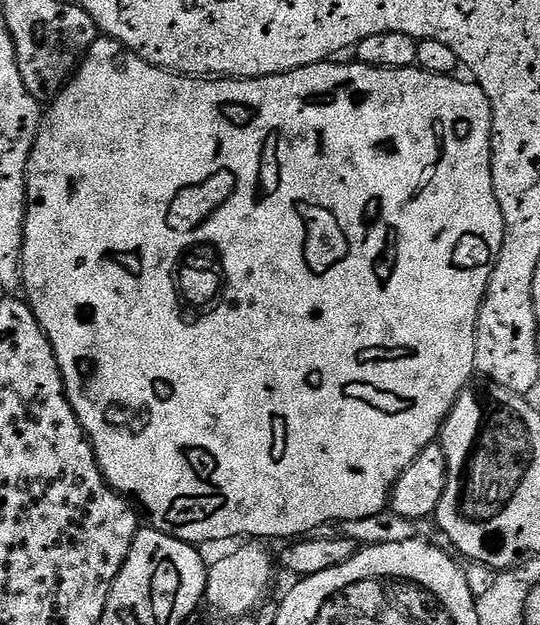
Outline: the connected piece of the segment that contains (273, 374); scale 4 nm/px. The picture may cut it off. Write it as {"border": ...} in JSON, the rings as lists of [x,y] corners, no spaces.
{"border":[[[100,36],[100,37],[99,37],[99,38],[98,38],[98,39],[97,39],[97,40],[96,40],[96,41],[95,41],[95,42],[93,42],[93,44],[92,44],[92,45],[91,45],[91,50],[90,50],[90,51],[88,51],[88,53],[87,53],[87,56],[86,56],[86,57],[84,57],[84,58],[83,58],[83,60],[82,60],[82,61],[80,61],[80,62],[79,62],[79,64],[78,64],[78,66],[77,66],[77,68],[76,68],[76,70],[75,70],[75,72],[74,72],[74,74],[73,74],[73,76],[72,76],[72,78],[71,78],[71,80],[70,80],[70,81],[68,81],[68,82],[67,82],[67,84],[66,84],[66,85],[64,85],[64,86],[63,86],[63,90],[62,90],[62,91],[60,91],[60,92],[59,92],[59,94],[57,94],[57,96],[56,96],[56,97],[55,97],[55,99],[54,99],[54,101],[52,101],[52,102],[50,102],[50,105],[49,105],[49,108],[48,108],[48,109],[51,109],[51,110],[49,110],[49,111],[48,111],[48,113],[47,113],[47,114],[45,114],[45,115],[44,115],[44,114],[42,114],[42,117],[41,117],[41,120],[40,120],[40,122],[39,122],[39,133],[38,133],[38,134],[37,134],[37,135],[36,135],[36,137],[35,137],[35,145],[34,145],[34,146],[33,146],[33,148],[32,148],[32,149],[31,149],[31,158],[30,158],[30,159],[29,159],[29,163],[28,163],[28,164],[27,164],[27,218],[26,218],[26,219],[25,219],[25,223],[24,223],[24,224],[23,224],[23,287],[22,287],[22,292],[23,292],[23,293],[24,293],[24,294],[25,294],[25,300],[26,300],[26,302],[27,302],[27,304],[28,304],[28,305],[30,305],[30,306],[31,306],[31,310],[32,310],[32,311],[33,311],[33,315],[34,315],[34,316],[35,316],[35,318],[36,318],[36,319],[37,319],[37,323],[38,323],[38,324],[39,324],[39,326],[41,326],[41,327],[42,327],[42,329],[43,329],[43,330],[44,330],[44,331],[45,331],[45,335],[46,335],[46,336],[47,336],[47,338],[48,338],[48,339],[49,339],[49,343],[50,343],[50,344],[51,344],[51,346],[52,346],[52,347],[53,347],[53,355],[57,355],[57,367],[58,367],[58,368],[59,368],[59,370],[60,370],[60,371],[61,371],[61,375],[62,375],[62,376],[63,376],[63,386],[64,386],[64,387],[65,387],[65,391],[66,391],[66,392],[67,392],[67,398],[68,398],[68,399],[69,399],[69,403],[70,403],[70,404],[71,404],[71,406],[72,406],[72,407],[73,407],[73,411],[74,411],[74,412],[75,412],[75,414],[76,414],[76,415],[77,415],[77,419],[78,419],[78,420],[79,420],[79,422],[80,422],[80,423],[81,423],[81,427],[82,427],[82,428],[83,428],[83,430],[84,430],[84,431],[85,431],[85,432],[86,432],[86,433],[87,433],[87,438],[88,438],[88,439],[89,439],[89,440],[90,440],[90,441],[91,441],[91,446],[92,446],[92,447],[93,447],[93,451],[94,451],[94,452],[95,452],[95,458],[96,458],[96,459],[97,459],[97,463],[98,463],[98,464],[99,464],[99,469],[100,469],[100,471],[101,471],[101,472],[103,472],[103,477],[104,477],[104,478],[105,478],[105,480],[107,480],[107,484],[108,484],[108,485],[110,485],[110,486],[111,486],[111,488],[112,488],[112,489],[114,489],[114,490],[115,490],[115,492],[116,492],[116,493],[118,493],[118,494],[120,494],[120,495],[122,495],[122,496],[124,496],[124,497],[126,497],[126,498],[128,498],[128,499],[130,499],[130,500],[131,500],[131,501],[132,501],[132,502],[135,502],[135,503],[138,503],[138,501],[140,501],[140,503],[141,503],[141,504],[143,504],[143,505],[144,505],[144,507],[145,507],[145,508],[147,508],[147,513],[148,513],[148,515],[149,515],[149,516],[151,516],[151,521],[149,521],[149,525],[150,525],[150,528],[153,528],[153,529],[156,529],[156,530],[157,530],[157,531],[161,531],[161,532],[162,532],[162,533],[164,533],[164,534],[165,534],[165,535],[169,535],[169,536],[170,536],[170,537],[176,537],[176,538],[177,538],[177,539],[181,539],[181,540],[182,540],[182,541],[187,541],[187,542],[189,542],[189,543],[190,543],[190,545],[193,545],[193,546],[196,546],[196,547],[204,547],[204,546],[203,546],[203,545],[207,545],[207,544],[209,544],[209,543],[210,543],[210,541],[231,541],[231,540],[233,540],[233,539],[234,539],[234,537],[243,537],[243,538],[239,538],[239,539],[267,539],[267,538],[263,538],[263,537],[287,537],[287,538],[286,538],[286,539],[299,539],[299,538],[302,538],[302,537],[303,537],[303,536],[304,536],[304,535],[311,535],[311,534],[314,534],[314,533],[315,533],[315,532],[316,532],[316,531],[319,531],[319,530],[322,530],[322,529],[319,529],[319,528],[321,528],[321,527],[322,527],[322,525],[327,525],[327,524],[329,524],[329,523],[330,523],[330,521],[336,521],[336,523],[342,523],[342,522],[345,522],[345,521],[351,521],[351,520],[359,520],[359,519],[367,519],[367,518],[369,518],[369,516],[373,516],[373,515],[377,515],[377,514],[378,514],[378,513],[379,513],[379,512],[381,512],[381,511],[383,511],[383,510],[386,510],[386,509],[387,509],[387,508],[388,508],[388,505],[389,505],[389,502],[390,502],[390,500],[391,500],[391,492],[392,492],[392,491],[394,491],[394,489],[395,489],[395,484],[396,484],[396,483],[397,483],[397,479],[401,479],[401,475],[402,475],[402,474],[403,474],[403,472],[404,472],[404,471],[405,471],[405,467],[409,467],[409,463],[413,463],[413,459],[417,459],[417,455],[421,455],[421,451],[422,451],[422,450],[423,450],[423,449],[424,449],[424,448],[425,448],[425,447],[429,447],[429,446],[430,446],[430,445],[434,445],[434,444],[436,444],[436,441],[437,441],[437,438],[438,438],[438,437],[439,437],[439,436],[440,436],[440,434],[442,434],[442,432],[443,432],[443,421],[444,421],[444,420],[445,420],[445,419],[446,419],[446,418],[447,418],[447,416],[449,416],[449,415],[450,415],[450,414],[451,414],[451,408],[452,408],[452,407],[454,407],[454,406],[455,406],[455,401],[456,401],[456,399],[457,399],[457,398],[458,398],[458,397],[459,397],[459,396],[460,396],[460,395],[461,395],[461,391],[462,391],[462,390],[463,390],[463,389],[465,389],[465,388],[467,388],[467,386],[468,386],[468,385],[470,385],[470,384],[472,384],[472,381],[473,381],[473,378],[474,378],[474,377],[475,377],[475,376],[476,376],[476,371],[475,371],[475,328],[476,328],[476,327],[477,327],[477,319],[478,319],[478,318],[479,318],[479,309],[480,309],[480,308],[481,308],[481,307],[482,307],[482,306],[483,306],[483,296],[484,296],[484,295],[486,295],[486,294],[487,294],[487,288],[488,288],[488,287],[489,287],[489,279],[490,279],[490,278],[491,278],[491,276],[492,276],[492,275],[493,275],[493,267],[494,267],[494,266],[495,266],[495,264],[496,264],[496,263],[497,263],[497,259],[498,259],[498,258],[499,258],[499,256],[500,256],[500,255],[501,255],[501,251],[502,251],[502,250],[503,250],[503,236],[504,236],[504,235],[505,235],[505,223],[504,223],[504,222],[503,222],[503,216],[502,216],[502,215],[501,215],[501,207],[500,207],[500,206],[499,206],[499,204],[498,204],[498,203],[497,203],[497,195],[496,195],[496,194],[495,194],[495,188],[494,188],[494,187],[493,187],[493,175],[492,175],[492,174],[491,174],[491,104],[490,104],[490,103],[489,103],[489,99],[488,99],[488,98],[487,98],[487,93],[486,93],[486,92],[485,92],[485,91],[484,91],[484,90],[483,90],[483,88],[482,88],[482,87],[480,87],[480,86],[479,86],[479,85],[476,85],[476,84],[475,84],[475,82],[474,82],[474,80],[471,80],[471,79],[466,79],[466,80],[467,80],[467,81],[458,81],[458,79],[457,79],[457,78],[458,78],[458,76],[455,76],[455,75],[448,75],[448,74],[446,74],[446,73],[431,73],[431,72],[430,72],[430,71],[429,71],[429,70],[427,70],[427,69],[420,69],[420,68],[418,68],[418,67],[412,67],[412,68],[409,68],[409,69],[378,69],[378,68],[377,68],[377,67],[369,67],[369,66],[368,66],[368,65],[360,65],[360,64],[358,64],[358,63],[350,63],[350,64],[351,64],[351,65],[346,65],[346,63],[345,63],[345,62],[343,62],[343,61],[339,61],[339,60],[343,60],[343,59],[328,59],[328,60],[326,60],[326,61],[318,61],[318,62],[317,62],[317,64],[316,64],[316,65],[306,65],[306,66],[305,66],[305,67],[301,67],[301,68],[300,68],[300,69],[295,69],[295,70],[294,70],[294,71],[293,71],[293,72],[291,72],[291,73],[278,73],[278,74],[277,74],[277,75],[273,75],[273,76],[272,76],[272,77],[248,77],[248,78],[246,78],[246,79],[200,79],[200,78],[199,78],[199,77],[198,77],[198,76],[195,76],[195,75],[184,75],[184,74],[182,74],[182,73],[177,73],[177,72],[174,72],[174,71],[172,71],[172,70],[170,70],[170,69],[158,69],[158,67],[156,67],[156,66],[155,66],[155,65],[151,65],[151,64],[149,64],[149,63],[148,63],[148,61],[143,61],[143,60],[141,60],[141,59],[140,59],[140,57],[139,57],[139,56],[138,56],[138,55],[136,55],[136,53],[134,53],[134,52],[133,52],[133,51],[129,51],[129,50],[128,50],[128,49],[127,49],[127,48],[126,48],[126,47],[124,47],[124,46],[123,46],[123,45],[122,45],[122,44],[121,44],[121,42],[120,42],[120,41],[114,41],[114,39],[113,39],[113,38],[112,38],[112,37],[104,37],[104,36]]]}

